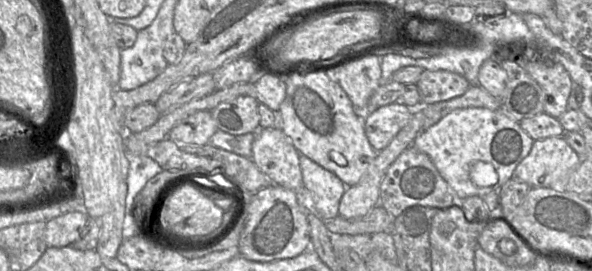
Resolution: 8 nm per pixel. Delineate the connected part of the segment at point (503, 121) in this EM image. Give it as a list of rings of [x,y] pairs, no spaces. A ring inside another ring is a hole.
[[[471,107],[451,111],[439,122],[423,130],[412,146],[429,156],[457,199],[463,200],[499,191],[502,185],[513,178],[515,168],[529,154],[533,143],[534,140],[520,127],[519,122],[501,109]],[[477,162],[493,166],[498,175],[495,185],[477,187],[473,184],[470,170]]]

